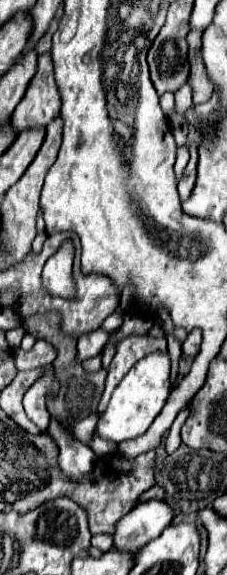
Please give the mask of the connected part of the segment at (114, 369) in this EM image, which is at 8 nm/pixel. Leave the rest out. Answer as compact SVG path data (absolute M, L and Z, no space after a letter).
M132 335L132 337L126 337L122 339L118 345L116 345L116 355L108 367L108 377L106 377L106 387L104 387L104 393L102 393L102 399L100 399L100 405L98 405L98 411L102 413L110 401L110 395L114 391L114 387L120 383L120 379L130 371L130 367L146 357L148 353L154 353L154 351L168 351L166 349L166 339L156 339L156 337L150 337L150 335Z

